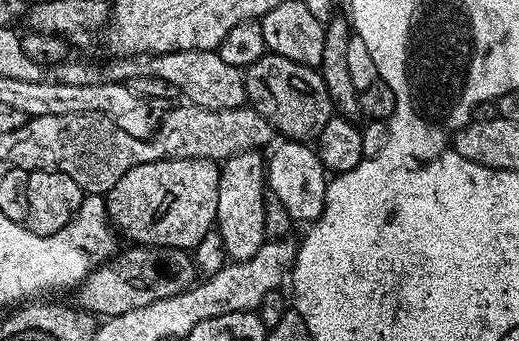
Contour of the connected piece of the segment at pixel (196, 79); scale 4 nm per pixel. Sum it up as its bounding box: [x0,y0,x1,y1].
[56,49,247,109]

